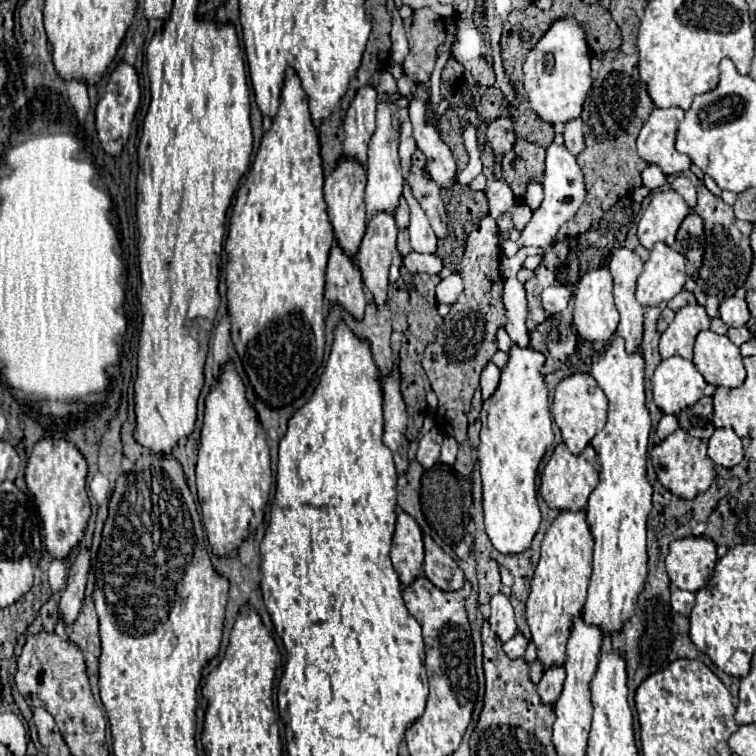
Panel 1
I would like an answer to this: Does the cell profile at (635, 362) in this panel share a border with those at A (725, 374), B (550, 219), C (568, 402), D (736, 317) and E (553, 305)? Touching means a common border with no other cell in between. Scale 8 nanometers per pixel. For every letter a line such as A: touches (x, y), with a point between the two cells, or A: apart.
A: apart
B: apart
C: touches (608, 404)
D: apart
E: apart

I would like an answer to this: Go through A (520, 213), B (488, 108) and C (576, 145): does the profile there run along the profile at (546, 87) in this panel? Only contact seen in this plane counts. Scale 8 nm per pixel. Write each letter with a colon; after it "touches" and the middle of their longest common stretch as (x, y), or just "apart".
A: apart
B: apart
C: touches (572, 118)

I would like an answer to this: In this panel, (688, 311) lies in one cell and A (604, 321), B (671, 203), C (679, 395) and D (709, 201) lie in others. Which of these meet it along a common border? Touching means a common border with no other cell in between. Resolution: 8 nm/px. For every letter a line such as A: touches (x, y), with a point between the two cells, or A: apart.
A: apart
B: apart
C: touches (679, 356)
D: touches (705, 308)

